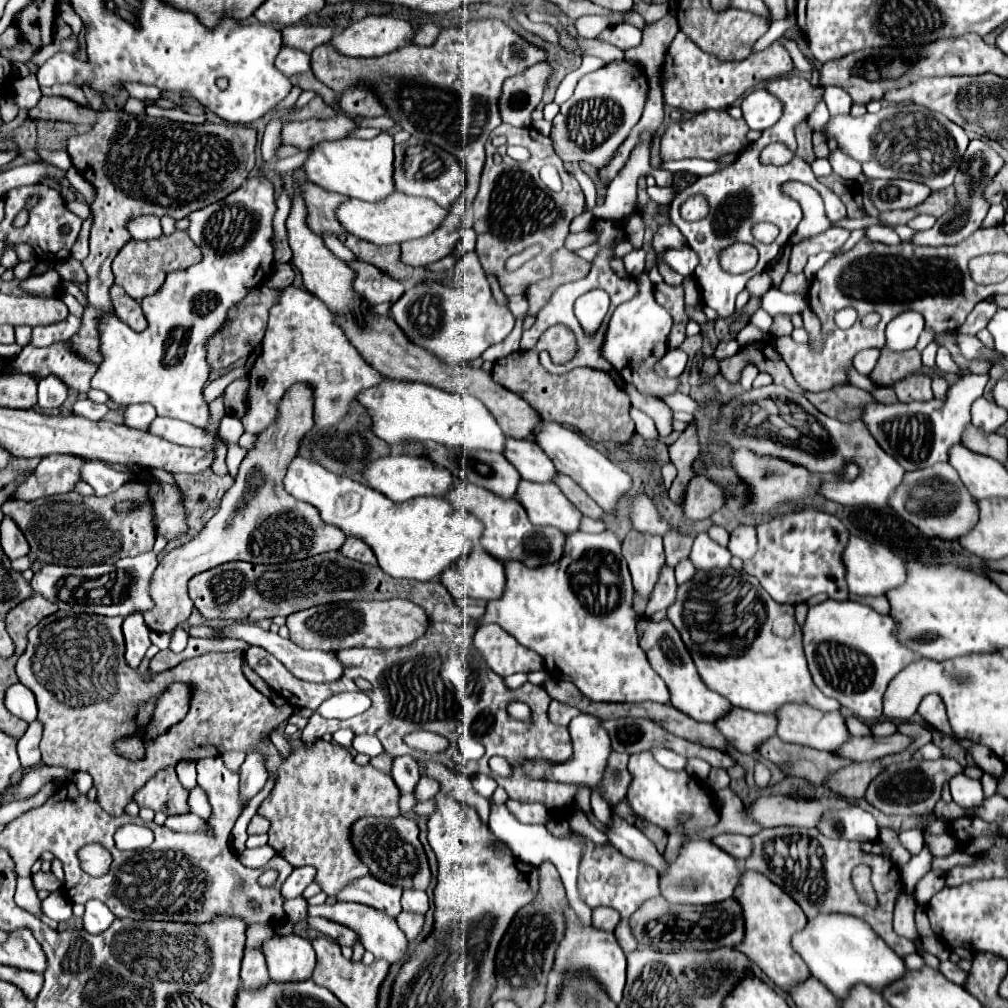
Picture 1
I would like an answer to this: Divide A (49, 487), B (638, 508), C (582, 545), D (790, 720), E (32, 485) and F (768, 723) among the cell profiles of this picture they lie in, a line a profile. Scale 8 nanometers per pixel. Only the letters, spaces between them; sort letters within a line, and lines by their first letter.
A E
B
C
D
F

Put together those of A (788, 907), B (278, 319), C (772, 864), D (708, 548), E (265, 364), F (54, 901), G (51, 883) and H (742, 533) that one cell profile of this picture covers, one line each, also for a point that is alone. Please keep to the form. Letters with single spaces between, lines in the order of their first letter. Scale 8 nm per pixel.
A
B E
C
D
F
G
H

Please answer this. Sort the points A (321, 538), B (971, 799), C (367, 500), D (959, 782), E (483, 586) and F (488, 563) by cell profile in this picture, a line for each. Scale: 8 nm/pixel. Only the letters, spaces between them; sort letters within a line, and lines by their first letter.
A
B D
C
E F

